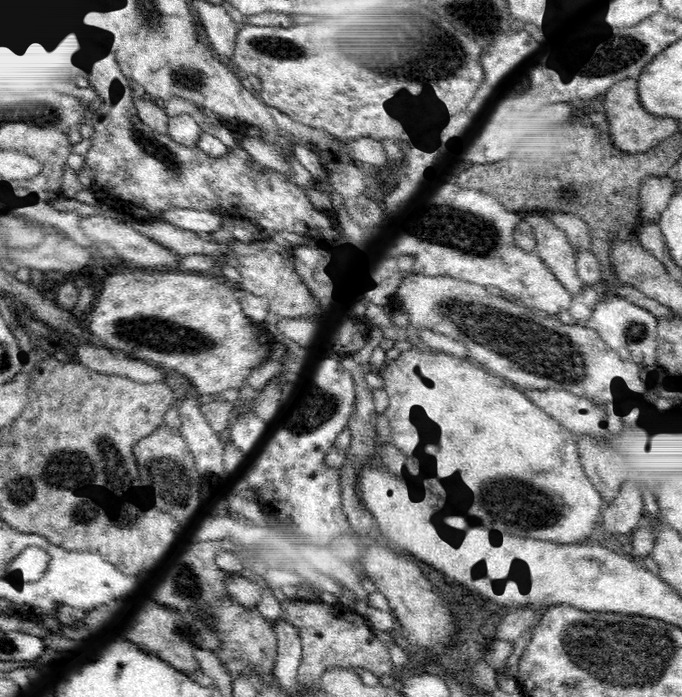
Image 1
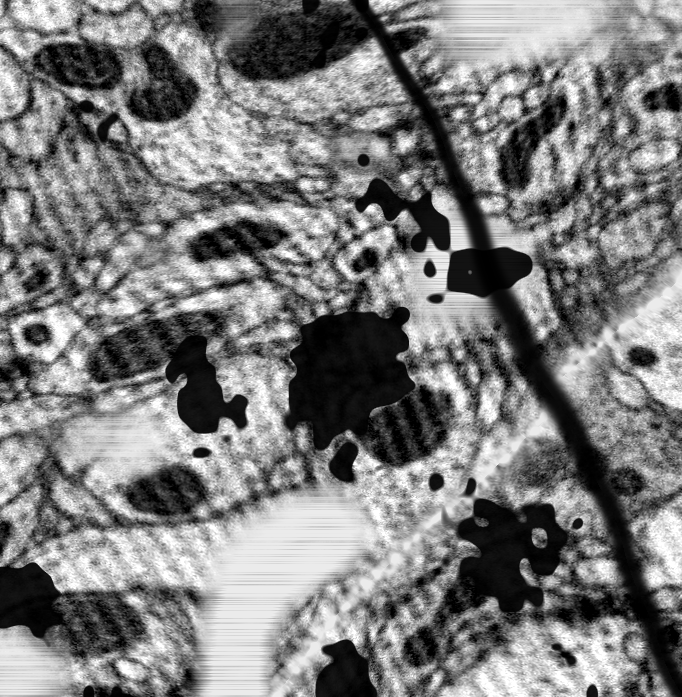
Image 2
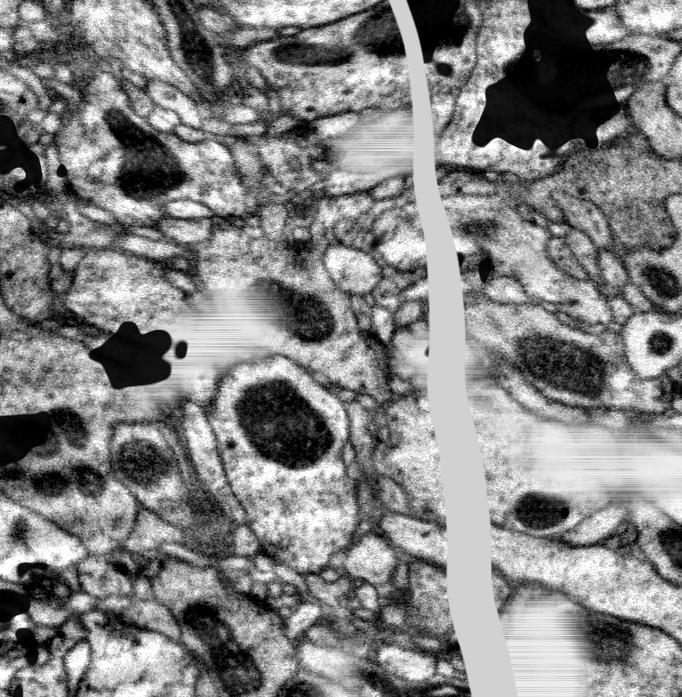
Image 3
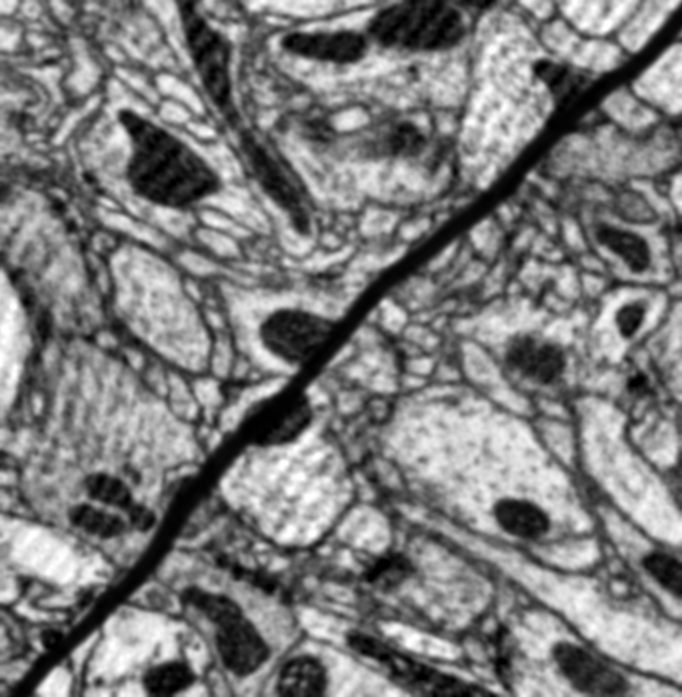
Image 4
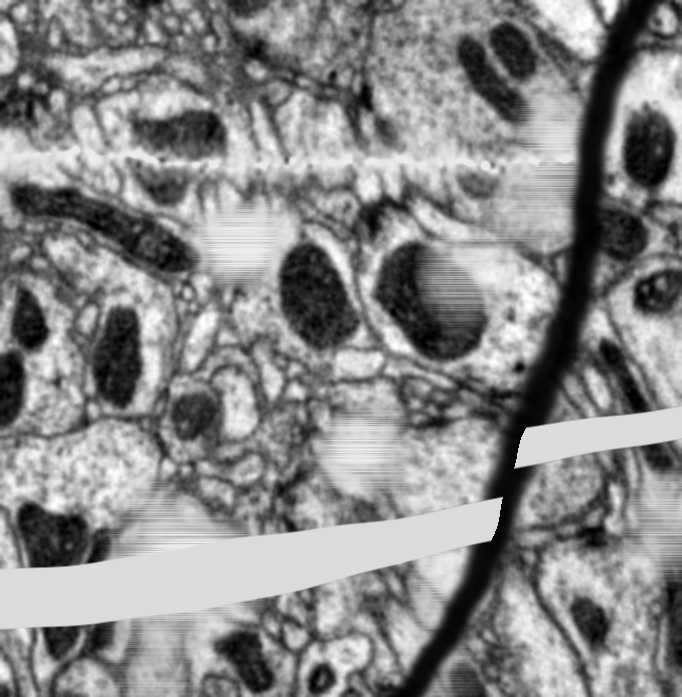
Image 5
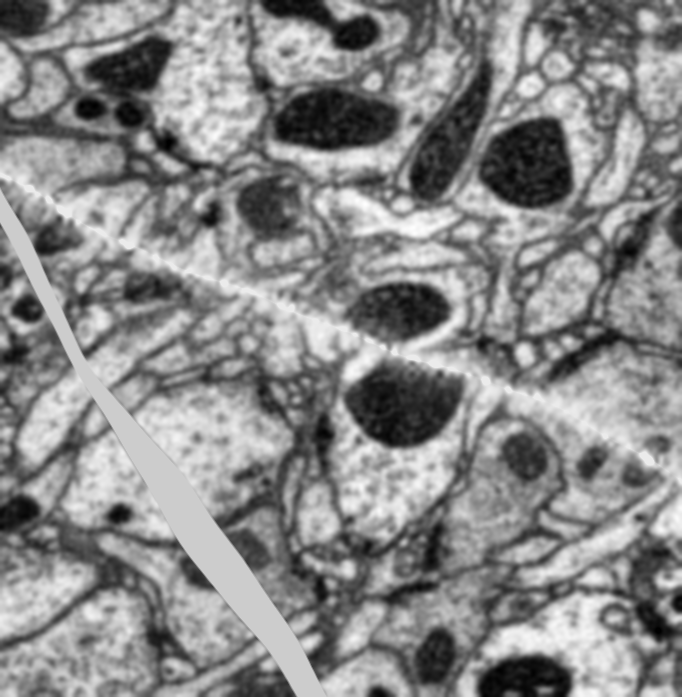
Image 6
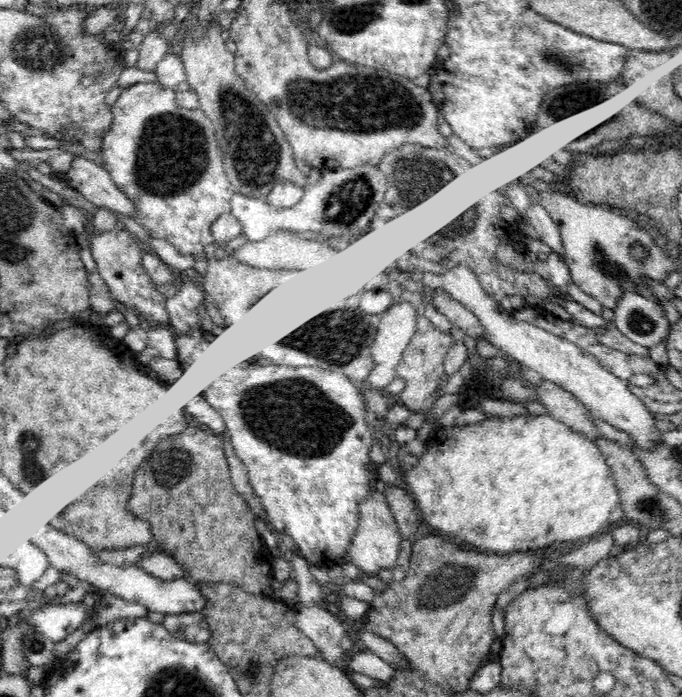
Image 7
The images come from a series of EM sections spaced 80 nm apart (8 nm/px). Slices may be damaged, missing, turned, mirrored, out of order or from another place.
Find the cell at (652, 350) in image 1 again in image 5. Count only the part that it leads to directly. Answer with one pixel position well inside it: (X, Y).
(323, 669)

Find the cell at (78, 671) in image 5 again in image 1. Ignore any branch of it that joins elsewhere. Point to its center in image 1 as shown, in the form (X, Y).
(634, 131)

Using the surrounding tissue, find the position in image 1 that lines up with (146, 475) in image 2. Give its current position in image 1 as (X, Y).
(543, 491)

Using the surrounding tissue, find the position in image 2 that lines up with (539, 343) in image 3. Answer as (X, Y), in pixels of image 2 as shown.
(181, 324)

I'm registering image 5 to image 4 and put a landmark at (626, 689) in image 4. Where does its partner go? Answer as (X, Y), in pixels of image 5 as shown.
(602, 669)

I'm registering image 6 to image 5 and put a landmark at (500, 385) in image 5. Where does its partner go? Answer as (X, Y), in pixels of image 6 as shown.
(328, 456)

